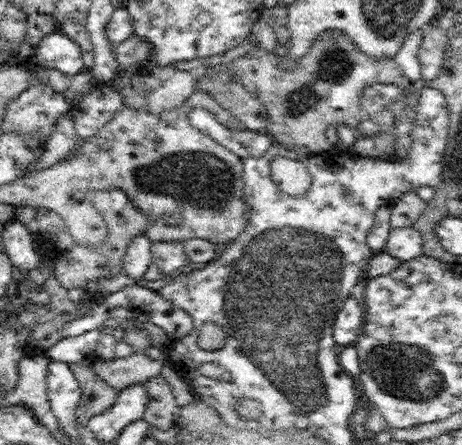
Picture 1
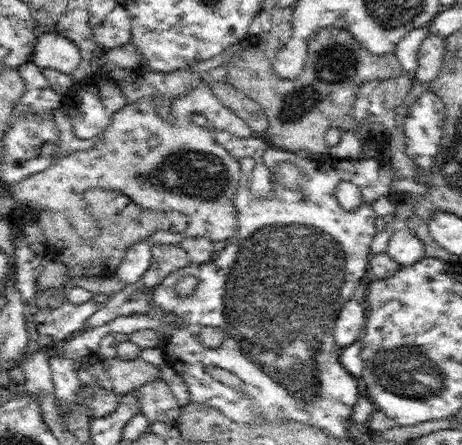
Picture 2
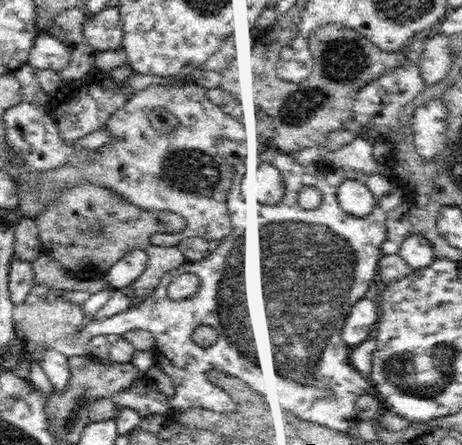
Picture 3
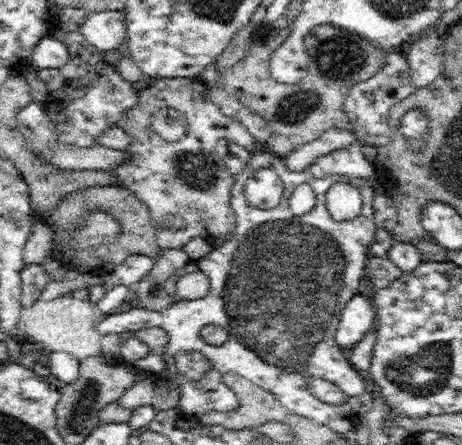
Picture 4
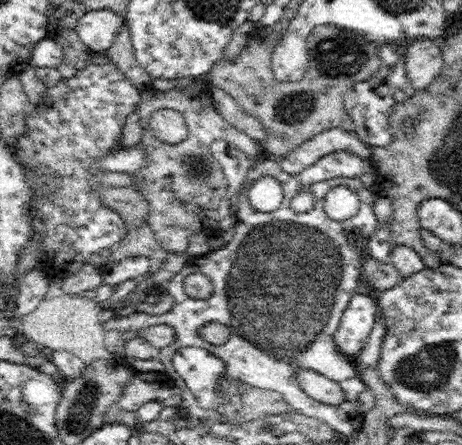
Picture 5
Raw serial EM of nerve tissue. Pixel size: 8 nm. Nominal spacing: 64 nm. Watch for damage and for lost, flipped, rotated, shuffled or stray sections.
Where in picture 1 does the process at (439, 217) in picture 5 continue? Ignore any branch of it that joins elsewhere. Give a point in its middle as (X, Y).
(455, 235)

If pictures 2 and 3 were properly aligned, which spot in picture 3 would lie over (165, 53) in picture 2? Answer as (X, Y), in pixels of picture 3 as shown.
(159, 53)

